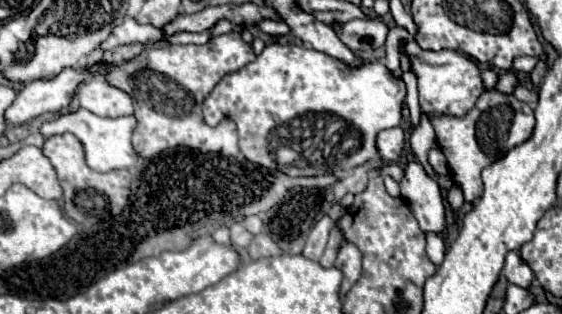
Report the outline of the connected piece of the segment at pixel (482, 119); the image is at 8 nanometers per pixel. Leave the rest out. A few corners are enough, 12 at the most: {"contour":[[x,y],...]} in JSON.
{"contour":[[485,91],[429,121],[467,203],[481,171],[527,141],[527,103]]}

